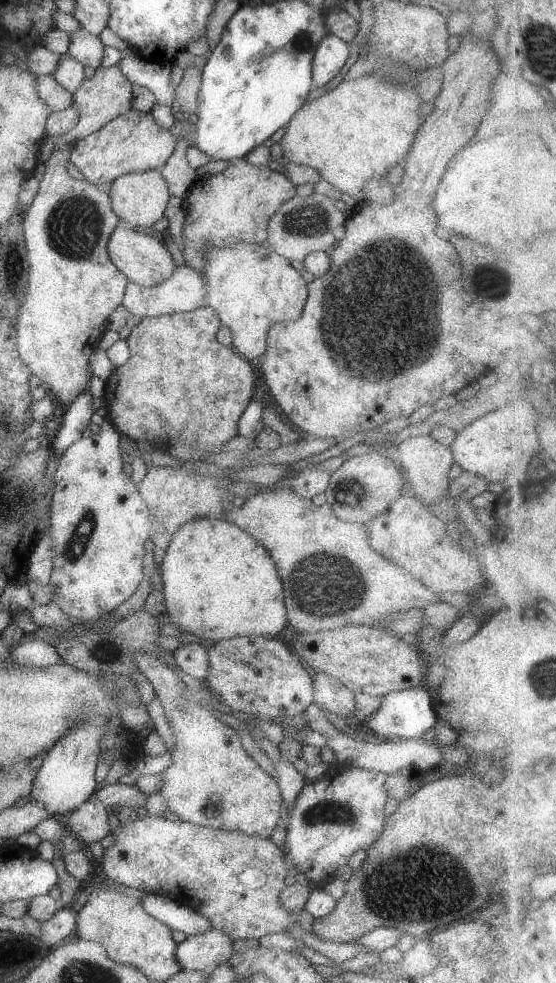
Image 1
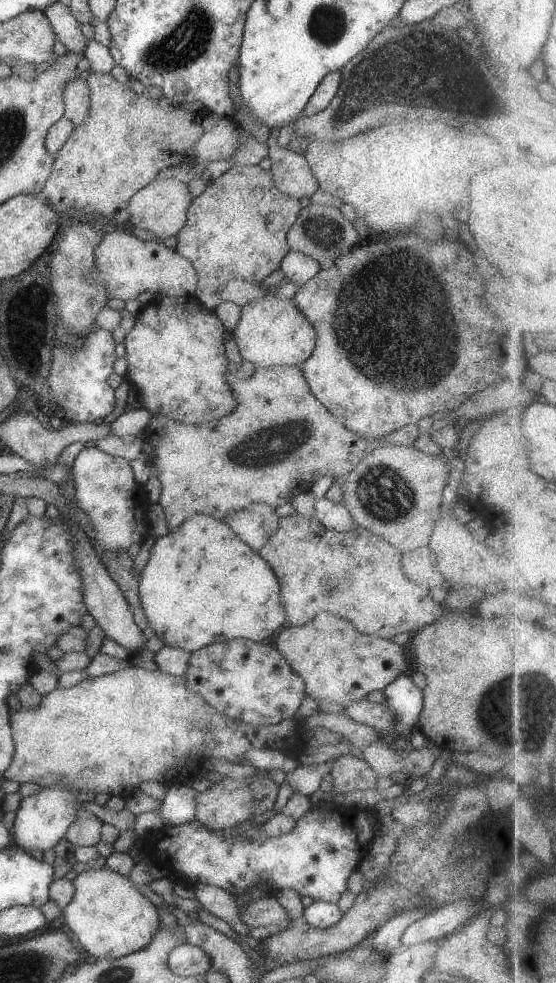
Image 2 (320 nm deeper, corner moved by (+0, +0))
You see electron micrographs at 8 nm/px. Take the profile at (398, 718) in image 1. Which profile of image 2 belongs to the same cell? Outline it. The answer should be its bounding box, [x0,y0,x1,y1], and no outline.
[383,673,422,736]

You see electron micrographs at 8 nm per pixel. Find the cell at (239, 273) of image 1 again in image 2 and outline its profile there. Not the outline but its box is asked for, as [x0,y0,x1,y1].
[231,288,316,367]

